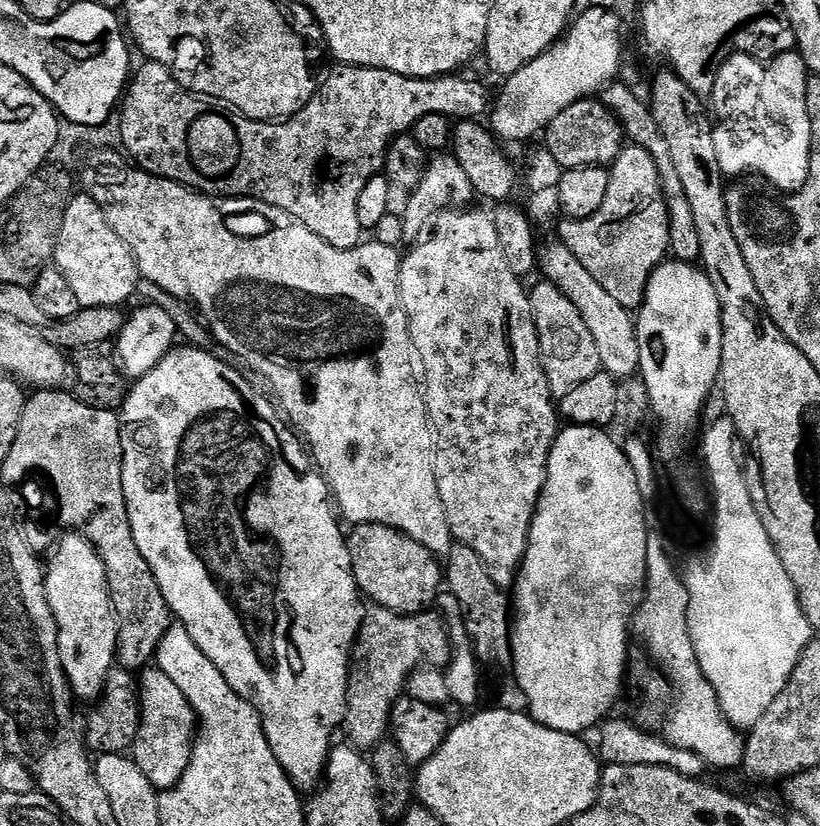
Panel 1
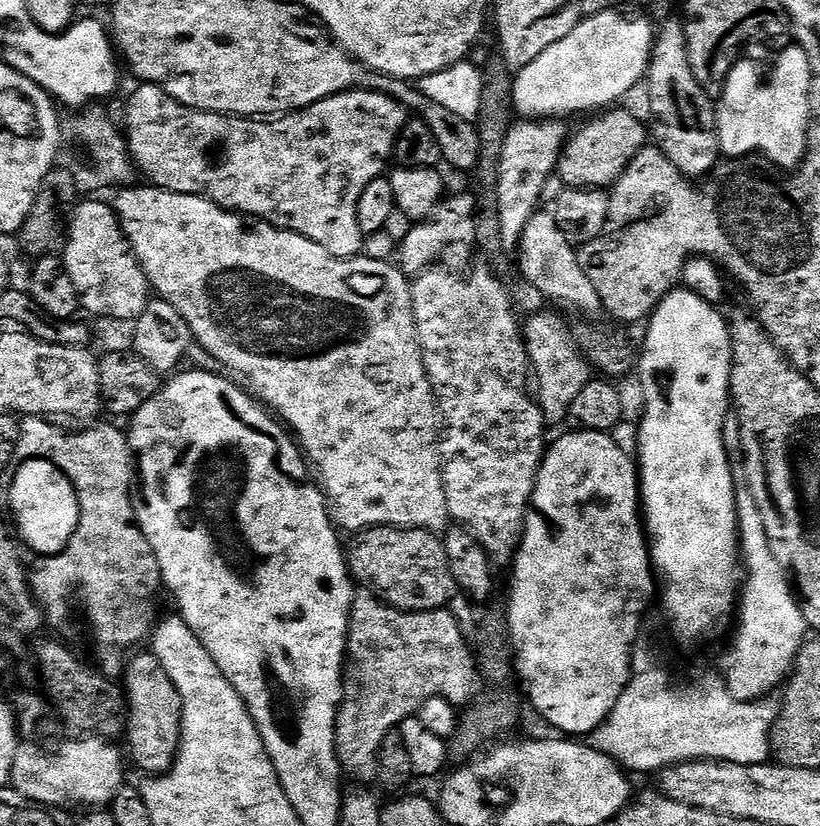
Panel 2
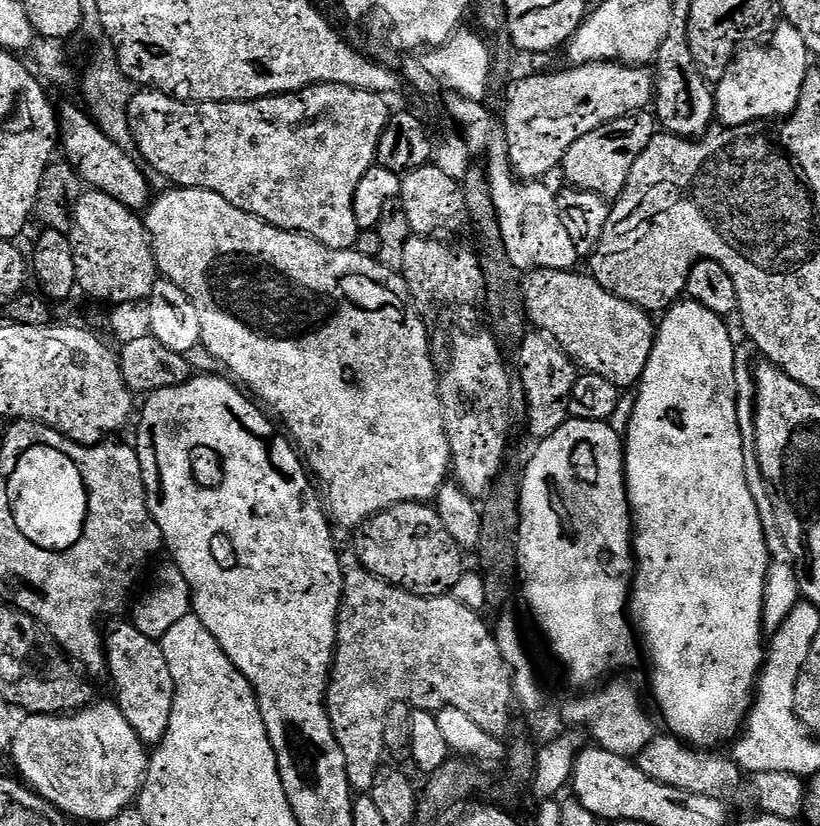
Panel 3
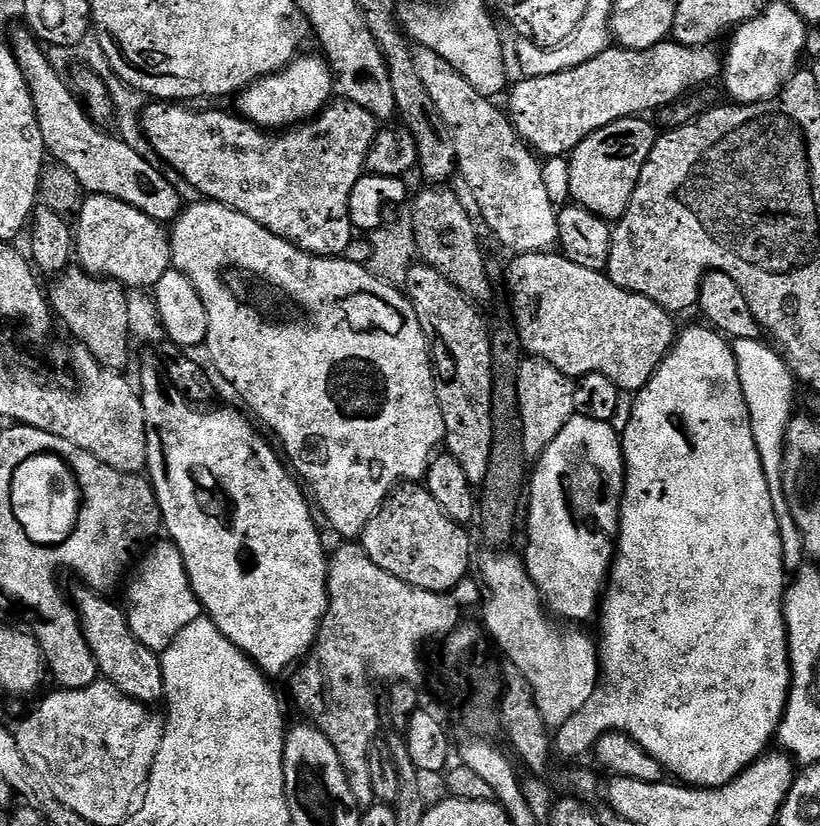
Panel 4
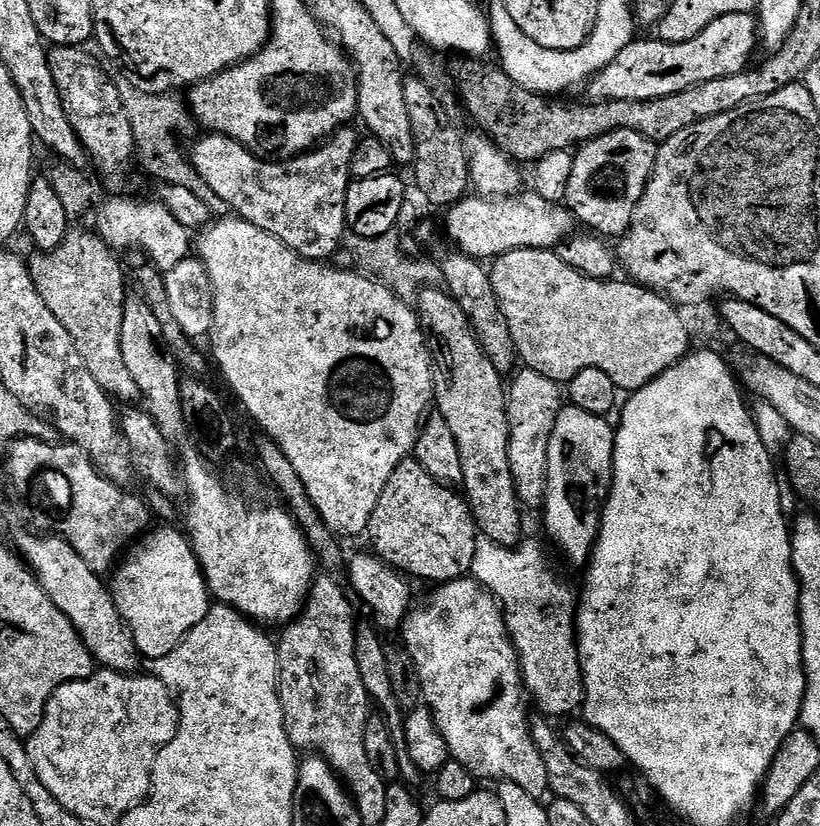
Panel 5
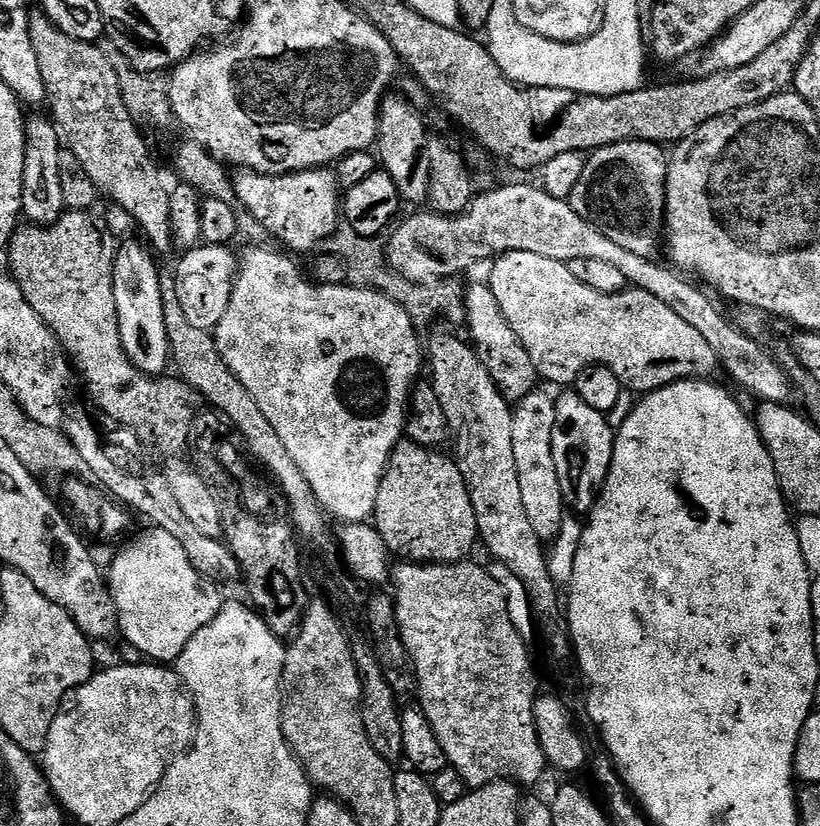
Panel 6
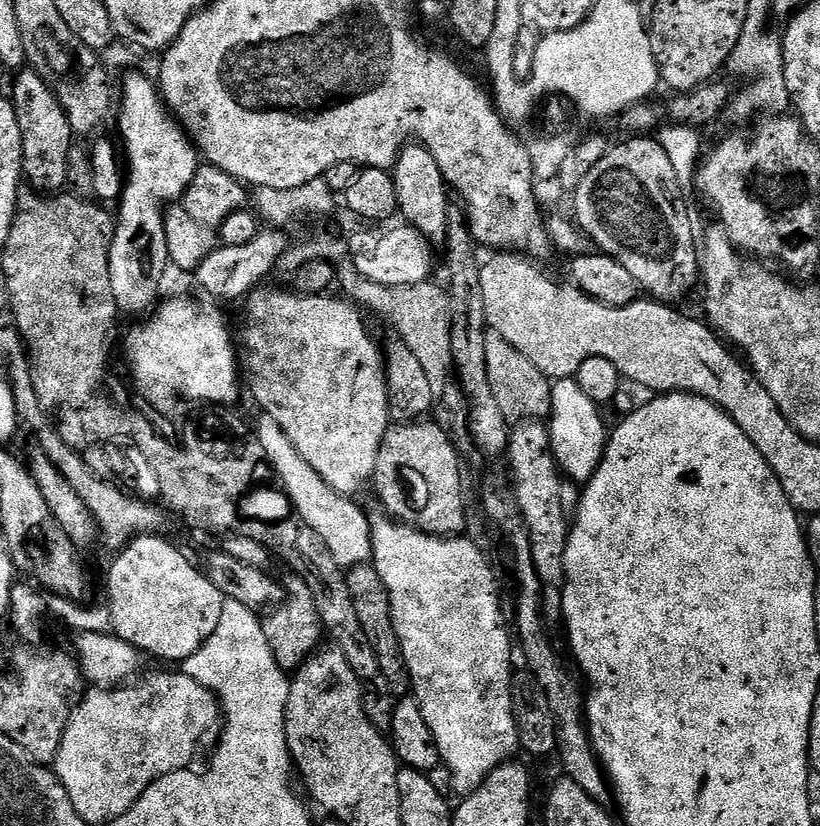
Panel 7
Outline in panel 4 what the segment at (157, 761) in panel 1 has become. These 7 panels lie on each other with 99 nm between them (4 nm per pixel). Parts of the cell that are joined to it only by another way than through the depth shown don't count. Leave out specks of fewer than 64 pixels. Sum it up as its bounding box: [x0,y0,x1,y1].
[74,586,164,706]

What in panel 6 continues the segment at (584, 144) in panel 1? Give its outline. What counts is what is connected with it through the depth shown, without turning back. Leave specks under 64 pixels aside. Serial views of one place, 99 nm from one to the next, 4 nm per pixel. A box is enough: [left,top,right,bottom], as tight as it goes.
[570,142,669,257]

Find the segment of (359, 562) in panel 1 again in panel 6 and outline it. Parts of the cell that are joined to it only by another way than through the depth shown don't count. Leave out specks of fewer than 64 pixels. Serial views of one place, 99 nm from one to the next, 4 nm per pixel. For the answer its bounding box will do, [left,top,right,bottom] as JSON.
[374,439,478,564]

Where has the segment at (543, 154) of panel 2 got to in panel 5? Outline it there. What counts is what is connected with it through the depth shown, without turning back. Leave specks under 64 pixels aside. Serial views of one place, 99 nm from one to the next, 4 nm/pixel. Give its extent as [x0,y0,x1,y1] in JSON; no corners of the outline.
[587,12,758,101]

